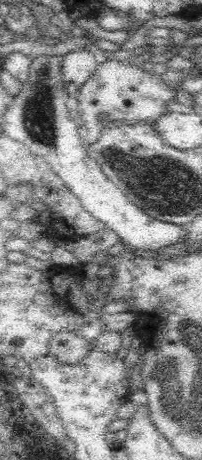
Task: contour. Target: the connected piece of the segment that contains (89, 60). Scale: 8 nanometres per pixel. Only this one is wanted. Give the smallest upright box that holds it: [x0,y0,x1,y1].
[61,47,97,101]

